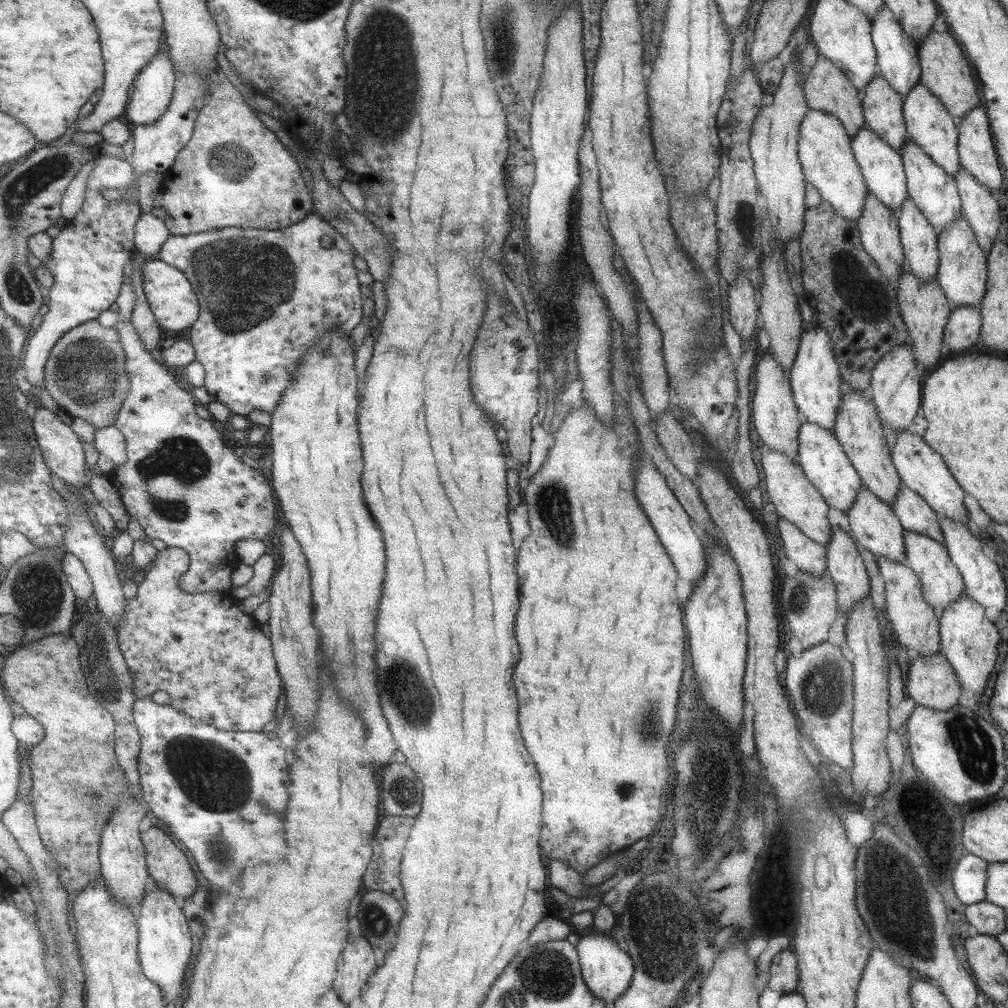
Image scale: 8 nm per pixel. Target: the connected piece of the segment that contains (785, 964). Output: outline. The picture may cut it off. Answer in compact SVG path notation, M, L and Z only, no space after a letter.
M792 948L776 954L769 971L770 980L767 986L784 995L798 992L799 971Z

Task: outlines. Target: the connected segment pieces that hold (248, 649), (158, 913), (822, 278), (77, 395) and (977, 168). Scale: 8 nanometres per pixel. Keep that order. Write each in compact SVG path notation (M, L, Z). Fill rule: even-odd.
M168 546L168 548L161 550L152 567L145 571L140 577L140 588L137 597L130 599L128 605L126 605L126 617L122 619L119 633L121 648L135 675L135 692L137 693L138 699L140 699L154 696L156 692L165 690L172 698L172 705L178 710L190 714L190 716L196 718L196 720L204 720L204 722L214 724L214 726L221 730L262 732L264 726L268 726L268 724L276 718L276 710L278 710L278 706L280 706L280 696L282 696L282 692L284 692L285 689L285 680L280 672L273 638L264 634L264 630L262 630L262 626L264 626L263 622L256 619L254 614L246 613L246 611L240 607L241 599L233 592L189 594L182 590L182 588L180 588L180 580L182 580L182 576L190 570L191 566L192 557L186 549Z
M151 877L151 885L148 895L139 912L141 924L141 960L145 966L145 973L158 981L165 990L168 1003L174 1002L184 992L184 980L188 966L194 956L194 938L192 938L192 926L189 916L176 902L176 895L154 881Z
M824 200L818 207L806 209L804 212L804 230L800 234L799 243L805 300L813 311L813 320L828 332L834 342L834 356L844 383L854 386L854 390L866 390L871 386L871 374L876 363L888 350L906 344L908 339L896 286L882 276L878 264L864 251L857 221L838 216L830 203Z
M98 319L73 328L54 347L46 378L47 390L72 417L83 418L96 429L116 425L132 392L128 352L121 333L116 326L102 326Z
M978 104L962 121L957 122L959 161L988 190L998 191L1004 184L996 144L983 106Z

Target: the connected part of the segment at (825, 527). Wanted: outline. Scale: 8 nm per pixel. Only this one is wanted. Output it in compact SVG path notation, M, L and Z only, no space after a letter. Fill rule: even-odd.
M764 448L762 468L766 475L767 491L779 517L798 526L802 534L809 536L814 542L827 547L832 536L832 526L827 518L829 506L820 491L806 479L803 469L788 456Z

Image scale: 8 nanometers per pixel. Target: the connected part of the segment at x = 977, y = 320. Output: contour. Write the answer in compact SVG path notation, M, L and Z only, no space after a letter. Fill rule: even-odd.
M954 307L944 331L947 351L965 353L972 348L980 340L982 321L979 307Z

